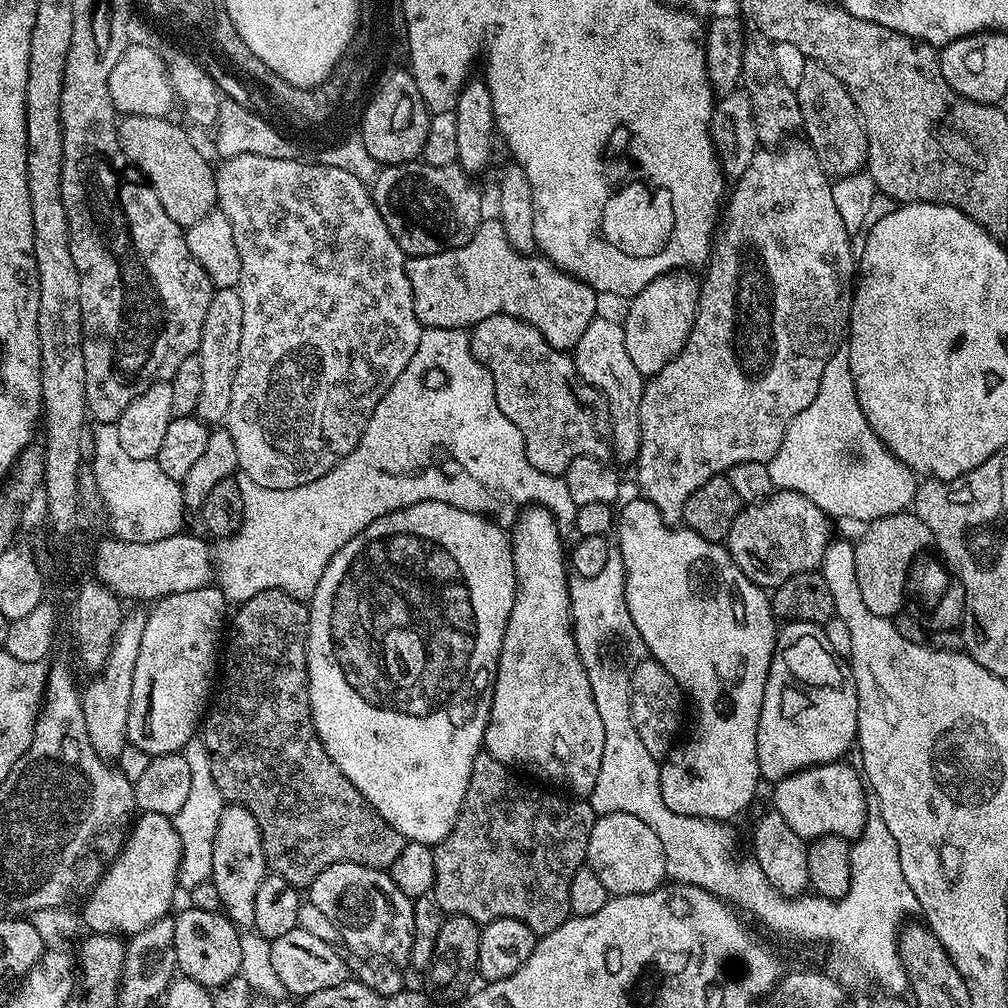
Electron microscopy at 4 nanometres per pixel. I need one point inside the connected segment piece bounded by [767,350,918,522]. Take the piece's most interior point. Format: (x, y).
(830, 454)

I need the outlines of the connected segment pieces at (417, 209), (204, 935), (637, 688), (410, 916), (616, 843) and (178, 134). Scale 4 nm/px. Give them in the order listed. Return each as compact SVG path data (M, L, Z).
M423 162L390 164L377 171L375 180L371 181L370 191L372 200L378 206L378 214L382 214L382 222L386 222L386 230L390 230L405 257L411 258L438 254L470 242L482 219L480 192L472 185L472 180L473 177L457 163L446 166L430 166Z
M184 906L174 916L174 954L176 967L187 979L209 990L220 988L230 978L240 975L242 966L241 929L223 911L211 912Z
M645 658L634 670L634 678L630 678L630 714L634 718L634 730L638 730L638 738L642 738L642 746L646 746L657 762L663 761L677 743L684 708L686 712L686 693L670 670L654 659Z
M335 864L314 878L306 896L334 922L345 949L348 947L359 958L408 964L410 946L414 946L414 900L394 886L387 871L357 864Z
M611 812L605 816L597 816L590 830L588 843L587 867L598 874L602 886L612 896L626 894L646 894L665 883L666 850L662 850L662 842L642 818L634 818L634 814Z
M124 116L116 125L129 165L138 172L140 168L139 175L146 178L154 194L158 194L162 210L166 210L166 214L170 214L170 218L185 230L194 226L194 222L202 222L202 218L217 207L213 165L207 164L194 150L188 131L187 127L175 124L172 118L162 116Z

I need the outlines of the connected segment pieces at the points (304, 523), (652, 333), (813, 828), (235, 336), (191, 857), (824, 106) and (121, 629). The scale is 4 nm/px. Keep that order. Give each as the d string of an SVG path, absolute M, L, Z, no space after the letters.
M424 328L418 338L418 350L414 350L414 358L410 358L406 370L398 374L398 382L394 382L394 386L386 390L382 402L378 402L358 446L354 446L354 450L350 450L350 454L346 454L346 458L338 461L329 472L322 474L322 478L314 478L314 482L306 482L306 486L294 486L294 490L270 490L266 486L258 486L258 482L254 482L246 475L239 477L244 517L238 531L233 536L221 539L214 548L214 580L223 592L225 600L239 606L244 601L254 598L254 594L262 594L262 590L277 588L299 600L311 601L314 590L318 586L318 578L322 578L330 558L334 558L334 554L338 554L338 550L342 550L342 546L346 546L350 538L366 530L370 522L382 518L387 512L397 512L427 500L446 502L450 506L458 506L458 510L479 512L481 516L487 516L501 526L515 525L521 512L529 506L547 508L561 530L571 529L575 525L578 505L574 502L574 498L570 498L570 490L566 490L566 482L561 477L541 473L536 468L532 468L530 462L525 459L524 440L520 436L518 426L514 426L514 422L510 422L510 418L506 418L506 414L498 410L498 398L494 394L494 378L490 378L490 370L486 370L486 366L482 366L482 362L474 358L468 338L469 333L462 328Z
M673 270L654 278L639 294L631 297L628 313L622 316L626 334L626 350L646 378L657 376L684 349L686 338L694 326L700 305L701 281L691 271Z
M845 762L815 764L813 768L803 768L800 772L775 781L771 807L782 818L786 818L790 830L806 842L823 836L841 836L849 842L861 836L866 826L865 781Z
M217 288L212 293L210 310L206 310L206 322L202 322L202 338L198 353L202 362L202 395L198 398L198 406L194 413L209 426L227 421L241 346L242 298L236 288Z
M193 738L182 750L186 763L190 765L190 798L178 810L174 823L178 830L178 838L182 842L182 858L178 870L177 885L181 889L189 890L199 883L206 883L212 879L214 866L214 834L218 834L218 822L222 818L226 801L214 782L214 774L210 774L210 758L203 739Z
M810 62L795 90L802 114L803 135L824 171L832 178L863 173L868 163L868 139L858 106L854 98L850 98L846 86L842 86L826 66Z
M140 606L133 608L136 608L133 610L133 612L131 612L131 610L125 611L123 619L120 621L120 625L118 626L118 634L114 638L114 646L110 646L110 654L106 658L103 668L101 668L99 672L95 673L95 675L91 677L92 681L90 681L88 685L83 685L82 695L80 697L82 714L86 718L86 734L90 738L90 746L94 746L96 753L98 753L102 759L109 762L115 761L115 756L122 755L124 748L126 749L126 745L128 744L128 707L130 706L130 686L134 682L134 662L138 662L138 646L142 642L142 630L146 630L146 618L148 617L147 611L145 611L145 609Z

